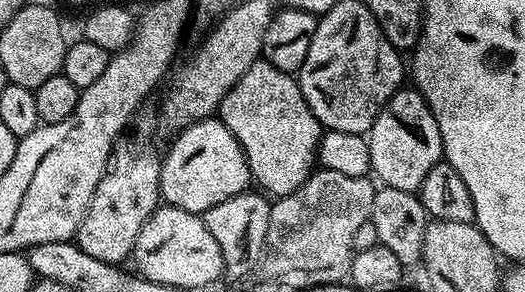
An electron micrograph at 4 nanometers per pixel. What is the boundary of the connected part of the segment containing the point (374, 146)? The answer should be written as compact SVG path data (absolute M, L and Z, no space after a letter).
M402 88L391 96L389 103L377 113L377 119L368 132L369 151L371 152L371 170L382 178L381 182L391 188L399 188L410 191L420 191L423 184L423 176L435 168L435 164L442 161L441 133L439 124L435 124L435 116L427 104L427 100L416 88Z

